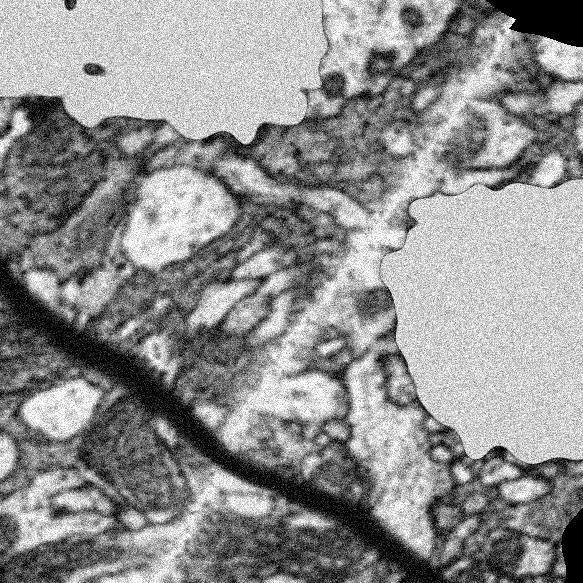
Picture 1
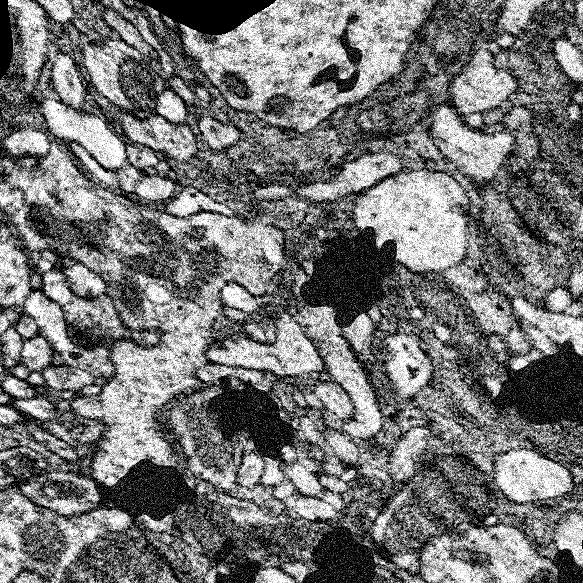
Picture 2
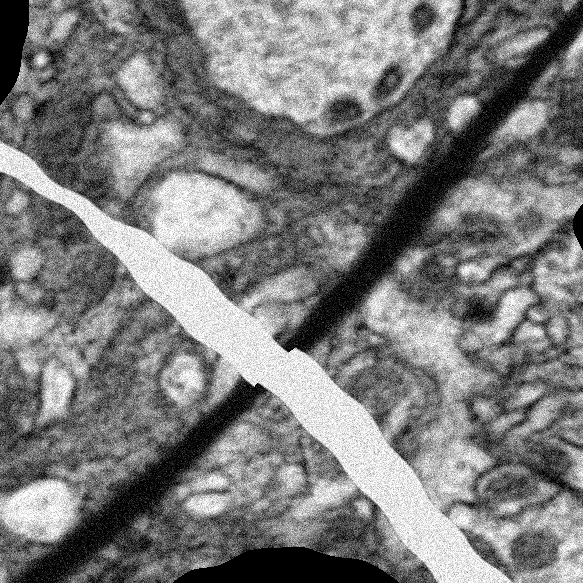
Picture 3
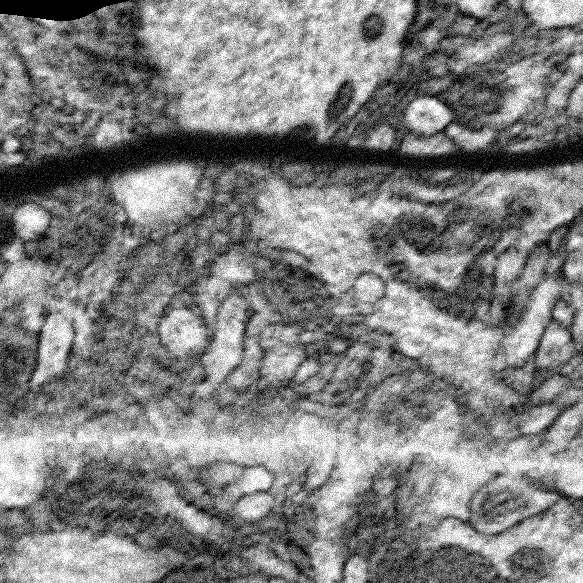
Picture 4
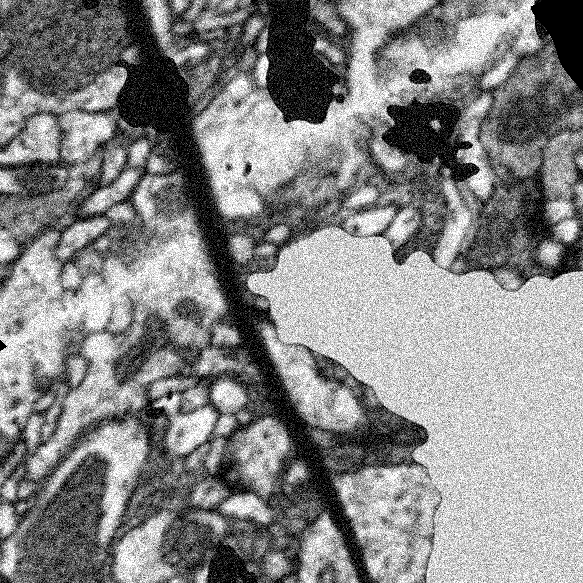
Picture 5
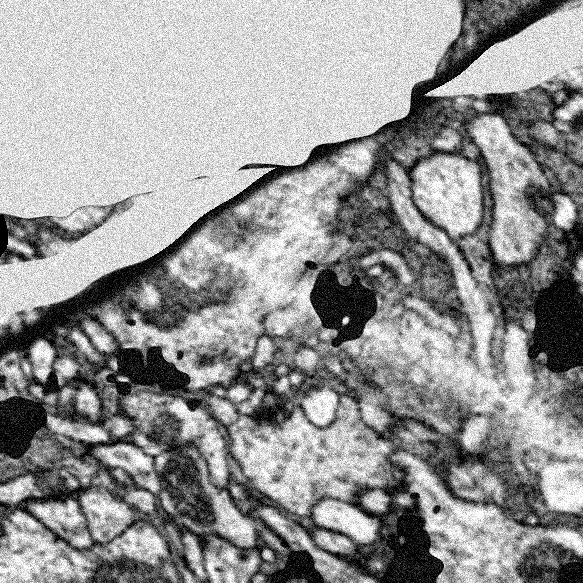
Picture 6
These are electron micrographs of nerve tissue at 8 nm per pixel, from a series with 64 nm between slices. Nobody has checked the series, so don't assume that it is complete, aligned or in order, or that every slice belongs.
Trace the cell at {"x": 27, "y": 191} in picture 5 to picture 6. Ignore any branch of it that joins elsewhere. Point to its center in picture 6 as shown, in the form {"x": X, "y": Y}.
{"x": 46, "y": 483}

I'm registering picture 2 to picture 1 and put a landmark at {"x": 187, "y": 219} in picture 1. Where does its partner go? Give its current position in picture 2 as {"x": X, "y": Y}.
{"x": 396, "y": 222}

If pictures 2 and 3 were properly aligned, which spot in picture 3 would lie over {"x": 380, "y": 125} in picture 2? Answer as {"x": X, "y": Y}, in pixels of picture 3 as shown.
{"x": 239, "y": 134}

